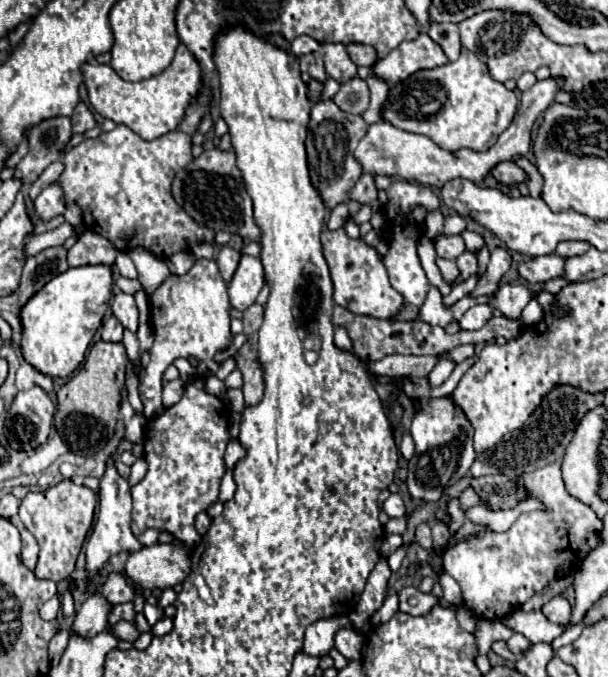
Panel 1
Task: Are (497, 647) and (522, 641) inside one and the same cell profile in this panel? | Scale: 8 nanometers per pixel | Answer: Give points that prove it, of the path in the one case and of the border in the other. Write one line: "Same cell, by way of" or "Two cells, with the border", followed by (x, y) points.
Two cells, with the border (507, 641), (508, 648), (515, 655), (520, 655), (521, 652), (525, 651)

